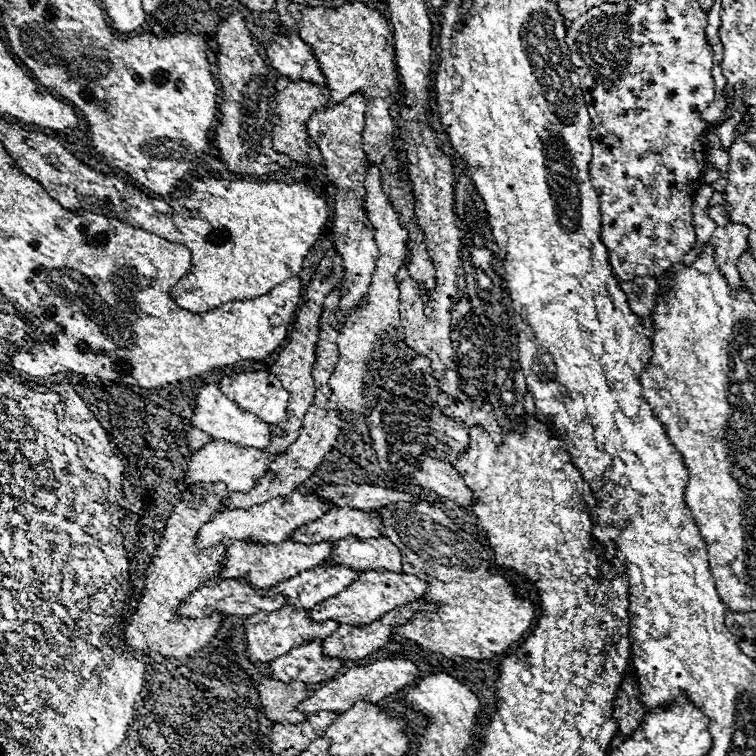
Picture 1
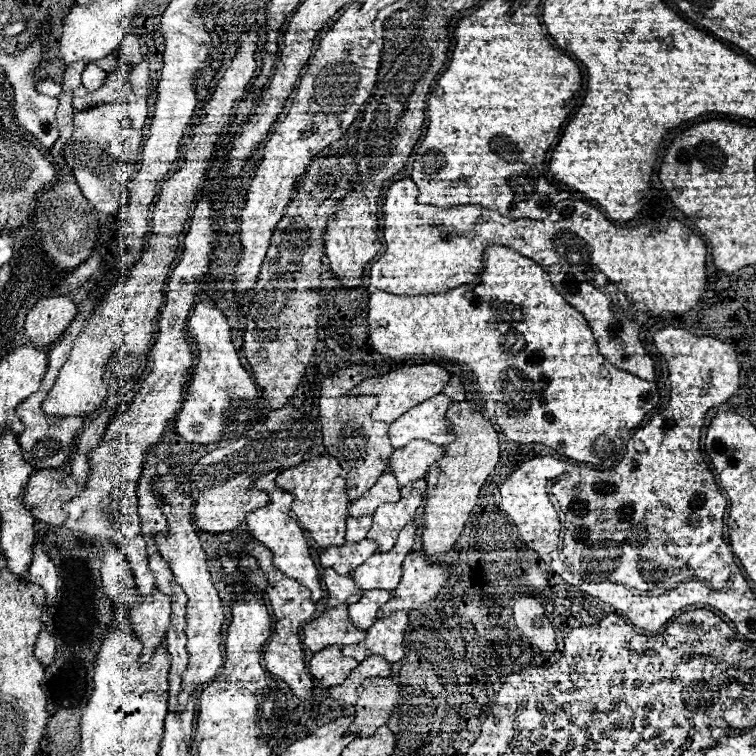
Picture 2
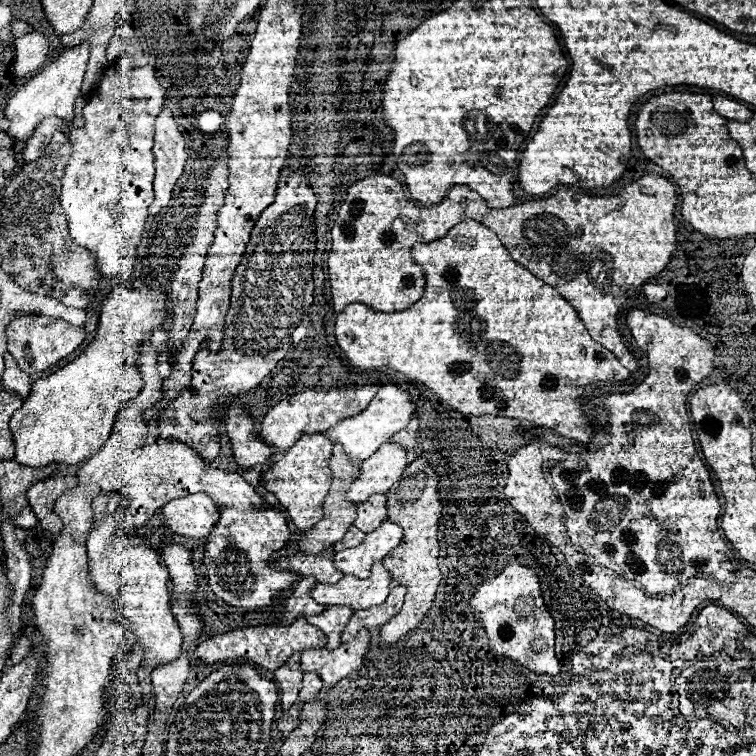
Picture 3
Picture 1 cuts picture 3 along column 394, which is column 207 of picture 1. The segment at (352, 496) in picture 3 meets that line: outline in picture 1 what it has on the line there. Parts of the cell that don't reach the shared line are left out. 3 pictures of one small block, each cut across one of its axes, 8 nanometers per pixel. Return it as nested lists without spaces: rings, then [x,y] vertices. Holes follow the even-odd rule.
[[[214,440],[192,454],[192,460],[190,460],[188,472],[186,472],[186,480],[188,480],[188,484],[224,482],[234,492],[248,492],[268,472],[272,458],[274,458],[272,454],[258,450],[258,448],[244,448],[244,446],[226,442],[226,440]]]

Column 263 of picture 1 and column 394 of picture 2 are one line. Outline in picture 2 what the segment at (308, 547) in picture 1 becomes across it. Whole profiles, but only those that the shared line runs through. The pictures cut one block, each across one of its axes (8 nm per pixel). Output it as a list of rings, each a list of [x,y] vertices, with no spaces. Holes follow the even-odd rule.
[[[410,522],[398,534],[398,540],[390,552],[376,552],[358,570],[354,570],[352,580],[362,590],[394,590],[402,576],[402,562],[406,554],[412,552],[414,534],[418,524]]]

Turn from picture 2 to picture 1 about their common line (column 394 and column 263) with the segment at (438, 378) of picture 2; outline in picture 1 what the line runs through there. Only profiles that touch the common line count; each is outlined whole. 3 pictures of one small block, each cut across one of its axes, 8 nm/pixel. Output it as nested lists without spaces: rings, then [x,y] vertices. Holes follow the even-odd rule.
[[[266,370],[226,376],[220,380],[220,390],[224,390],[228,398],[234,398],[238,406],[244,406],[244,410],[252,410],[268,424],[286,420],[288,390],[274,374]]]

